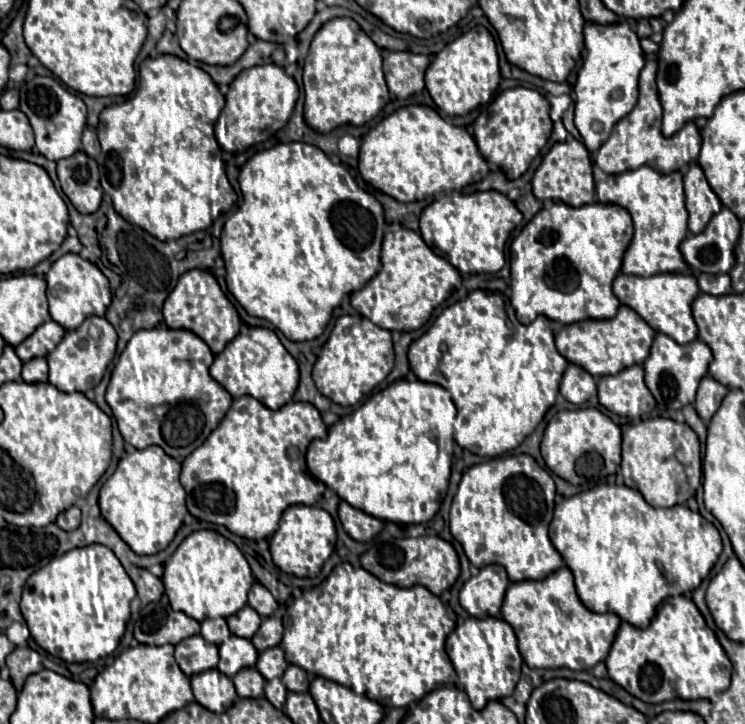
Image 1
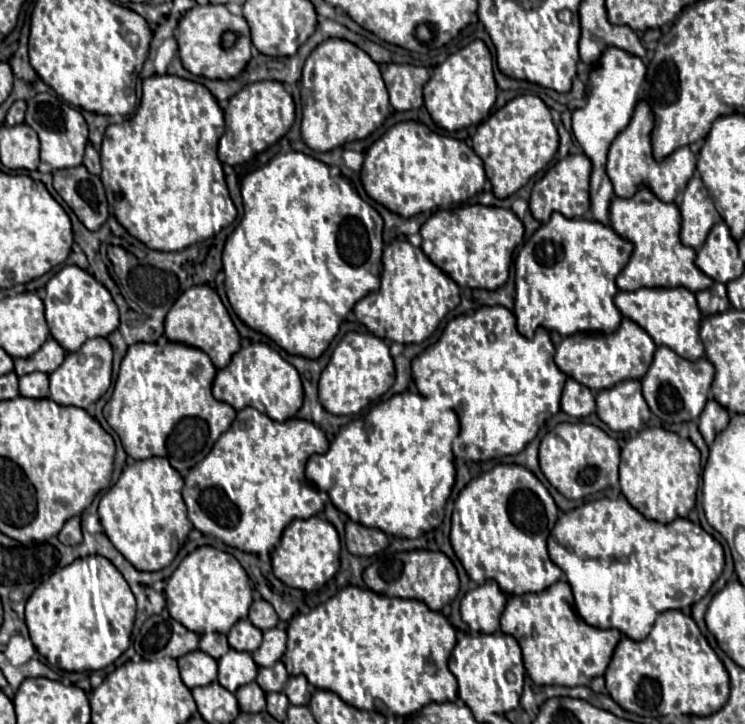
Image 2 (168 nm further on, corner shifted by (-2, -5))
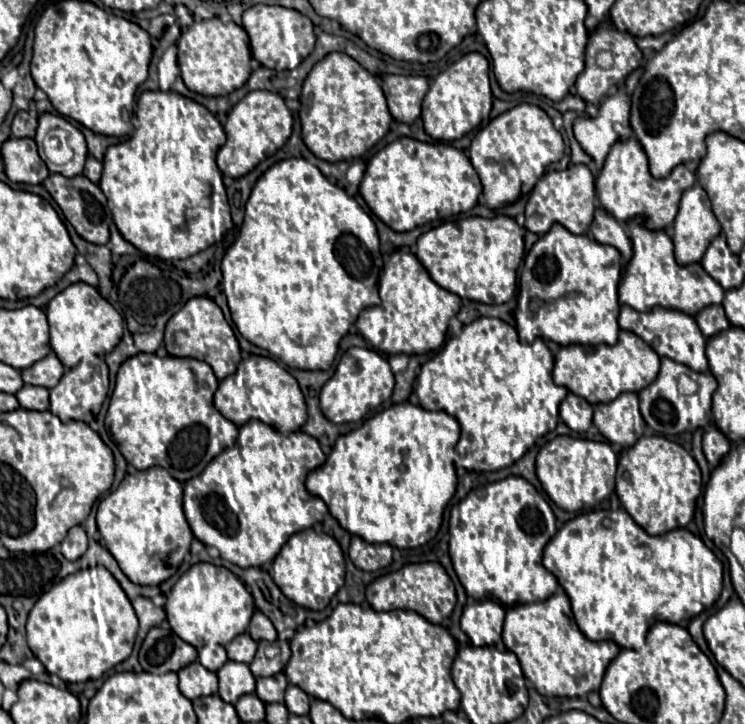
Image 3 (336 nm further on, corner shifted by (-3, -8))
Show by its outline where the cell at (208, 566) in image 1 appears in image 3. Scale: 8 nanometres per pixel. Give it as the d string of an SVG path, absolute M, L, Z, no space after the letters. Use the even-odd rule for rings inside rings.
M199 562L177 580L165 602L165 612L171 630L187 644L195 648L201 648L209 642L227 646L235 636L247 632L255 604L243 582L239 582L233 572L223 566Z

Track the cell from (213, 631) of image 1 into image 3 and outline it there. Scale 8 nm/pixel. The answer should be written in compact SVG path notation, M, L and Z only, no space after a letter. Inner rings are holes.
M207 644L199 650L199 662L211 670L211 672L217 672L225 662L227 662L227 652L223 646L219 644Z

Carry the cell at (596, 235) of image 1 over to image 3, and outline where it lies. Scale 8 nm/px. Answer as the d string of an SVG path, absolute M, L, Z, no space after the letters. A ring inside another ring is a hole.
M555 224L547 234L543 234L529 254L523 260L523 270L521 270L521 288L519 288L519 300L517 300L517 332L523 342L533 342L535 338L551 340L559 346L569 346L569 344L609 344L613 346L619 336L619 298L617 298L617 288L621 280L621 256L615 248L603 246L589 236L575 236L567 232L561 224Z

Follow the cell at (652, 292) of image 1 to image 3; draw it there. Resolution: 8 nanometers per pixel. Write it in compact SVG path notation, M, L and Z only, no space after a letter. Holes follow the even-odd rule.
M623 306L621 314L619 314L619 326L623 330L629 330L629 332L637 334L639 338L643 338L657 352L657 356L665 356L665 358L671 358L675 362L687 364L695 372L707 372L709 370L707 356L705 356L707 340L699 332L699 326L695 324L695 320L689 314L683 314L679 310L659 308L659 306L647 314L641 314L629 306Z

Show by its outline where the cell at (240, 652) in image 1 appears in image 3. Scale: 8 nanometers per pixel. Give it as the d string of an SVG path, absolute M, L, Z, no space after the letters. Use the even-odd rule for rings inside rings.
M227 662L219 672L219 696L229 704L235 704L239 696L255 692L255 678L247 664Z

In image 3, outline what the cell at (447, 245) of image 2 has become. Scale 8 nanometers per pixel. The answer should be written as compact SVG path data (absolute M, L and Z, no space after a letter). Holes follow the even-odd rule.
M509 216L447 220L417 240L417 258L445 290L483 304L505 304L515 294L517 268L523 258L525 230Z

